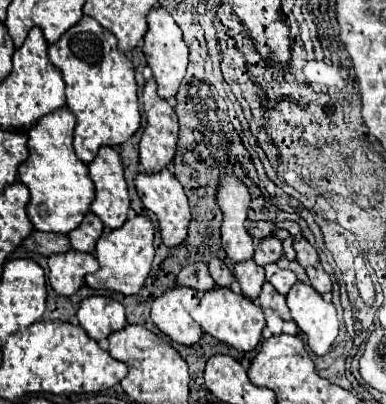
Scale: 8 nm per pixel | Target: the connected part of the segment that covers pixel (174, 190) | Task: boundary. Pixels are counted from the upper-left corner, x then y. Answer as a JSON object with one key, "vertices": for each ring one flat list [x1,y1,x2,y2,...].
{"vertices":[[168,169,154,175,140,173,136,177,136,189,144,207,158,217,162,243,166,243,166,247,184,243,188,235,190,207,178,179,172,177]]}

